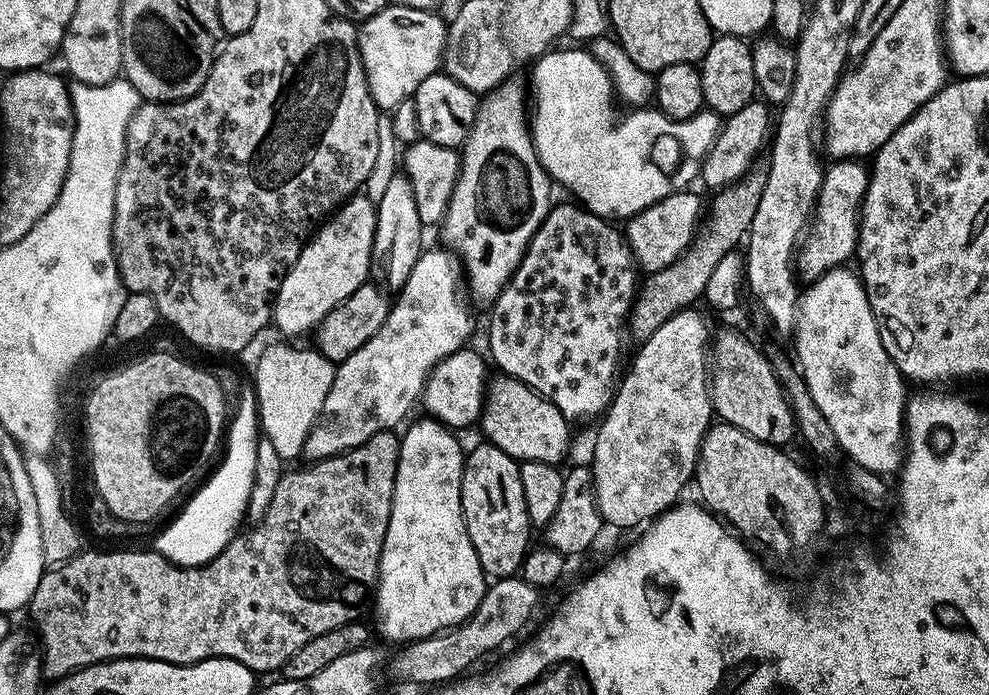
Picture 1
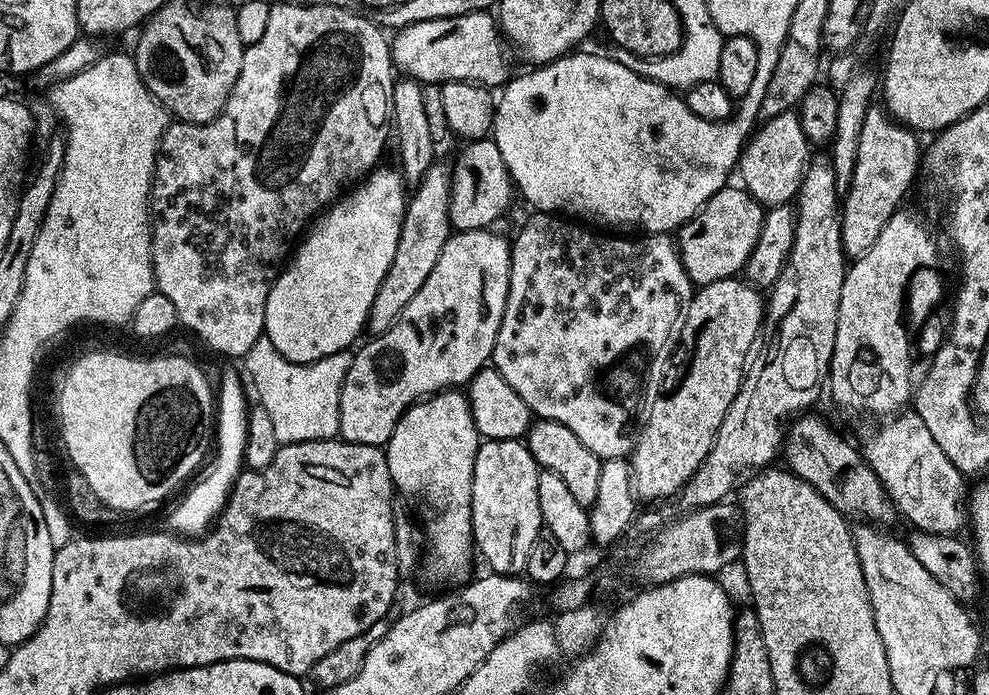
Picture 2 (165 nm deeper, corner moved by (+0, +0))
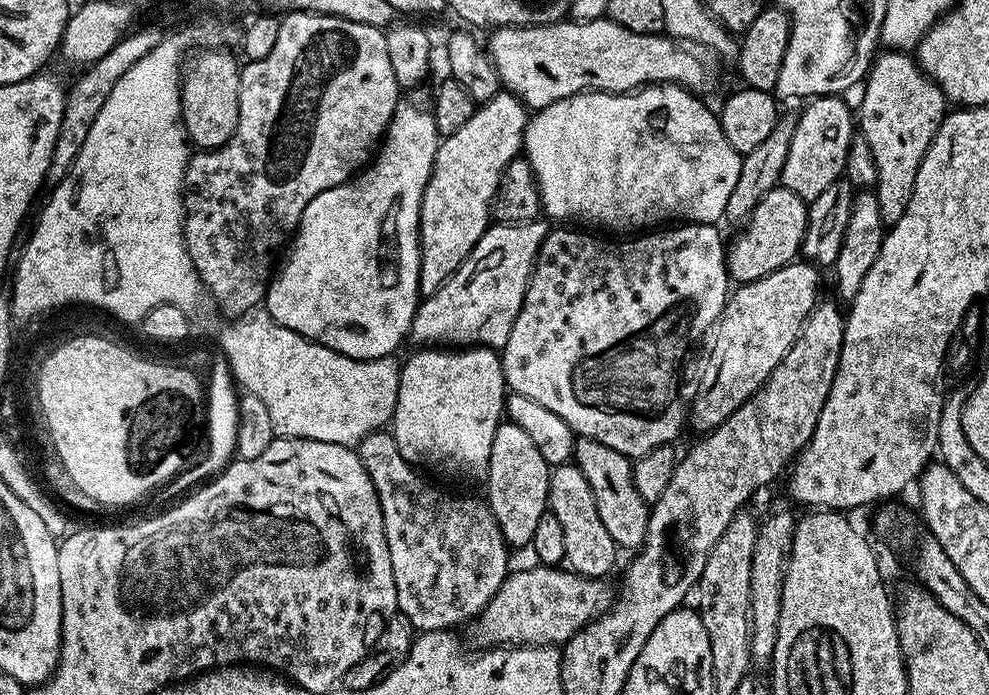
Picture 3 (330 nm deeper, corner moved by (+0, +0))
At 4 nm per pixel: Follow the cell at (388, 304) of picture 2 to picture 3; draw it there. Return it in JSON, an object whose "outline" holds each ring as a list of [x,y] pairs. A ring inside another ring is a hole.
{"outline":[[[500,91],[494,98],[477,107],[476,113],[455,134],[443,137],[436,148],[436,157],[426,190],[420,203],[420,294],[432,296],[462,266],[464,259],[474,250],[484,231],[490,226],[496,193],[504,171],[511,160],[521,155],[524,147],[524,128],[530,119],[529,109],[512,93]]]}

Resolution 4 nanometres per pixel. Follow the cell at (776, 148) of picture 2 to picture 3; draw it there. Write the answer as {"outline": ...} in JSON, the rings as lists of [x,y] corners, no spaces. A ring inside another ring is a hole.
{"outline":[[[839,95],[817,96],[809,99],[804,113],[796,116],[794,138],[790,138],[790,154],[782,166],[780,184],[794,190],[798,198],[811,202],[838,179],[845,175],[848,148],[853,144],[854,112]]]}

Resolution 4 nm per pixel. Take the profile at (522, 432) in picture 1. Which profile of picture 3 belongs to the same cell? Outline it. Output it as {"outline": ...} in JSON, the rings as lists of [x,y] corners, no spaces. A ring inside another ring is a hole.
{"outline":[[[576,436],[574,462],[578,470],[586,474],[586,482],[590,482],[590,490],[594,494],[594,506],[598,506],[598,518],[602,518],[602,526],[606,526],[610,538],[614,538],[617,549],[638,550],[644,545],[646,538],[650,505],[638,494],[638,488],[634,486],[633,461],[626,454],[610,450],[610,446],[594,438]]]}

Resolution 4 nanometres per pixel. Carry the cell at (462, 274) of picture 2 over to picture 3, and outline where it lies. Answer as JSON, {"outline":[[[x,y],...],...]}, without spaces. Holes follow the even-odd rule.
{"outline":[[[540,218],[528,224],[496,222],[489,226],[451,278],[432,296],[421,299],[412,319],[411,339],[416,339],[420,346],[479,346],[503,350],[510,338],[510,330],[514,330],[514,318],[518,318],[518,310],[522,310],[536,255],[549,231],[549,225]]]}

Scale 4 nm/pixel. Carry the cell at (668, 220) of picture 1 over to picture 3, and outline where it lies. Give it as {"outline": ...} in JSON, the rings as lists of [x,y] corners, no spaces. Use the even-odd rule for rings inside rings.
{"outline":[[[777,186],[769,190],[758,206],[743,221],[740,233],[726,248],[728,275],[737,285],[749,284],[782,266],[793,263],[800,256],[800,243],[808,225],[808,204],[794,190]]]}

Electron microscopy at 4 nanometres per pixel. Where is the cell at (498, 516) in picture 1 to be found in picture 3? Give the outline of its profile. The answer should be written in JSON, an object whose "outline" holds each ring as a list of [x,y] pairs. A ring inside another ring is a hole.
{"outline":[[[511,422],[500,423],[494,434],[494,446],[490,446],[486,503],[498,522],[504,543],[513,549],[523,544],[524,547],[531,545],[538,518],[542,518],[548,508],[549,471],[549,464],[544,461],[526,430]]]}

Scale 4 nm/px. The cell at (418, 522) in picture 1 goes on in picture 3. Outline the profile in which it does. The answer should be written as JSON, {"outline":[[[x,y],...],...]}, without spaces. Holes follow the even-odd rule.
{"outline":[[[424,346],[416,351],[420,352],[414,353],[408,361],[405,359],[400,369],[398,402],[390,421],[390,431],[398,450],[402,454],[402,458],[406,458],[406,462],[410,465],[419,466],[421,469],[433,468],[434,471],[441,472],[444,476],[453,476],[456,480],[487,481],[490,446],[494,446],[494,434],[500,423],[502,423],[502,417],[506,412],[506,385],[504,383],[504,365],[501,357],[493,349],[479,346],[464,346],[459,350],[445,350],[440,346]]]}

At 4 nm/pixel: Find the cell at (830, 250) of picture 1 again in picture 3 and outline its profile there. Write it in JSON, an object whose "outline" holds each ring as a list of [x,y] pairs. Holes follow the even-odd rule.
{"outline":[[[881,51],[873,59],[863,85],[858,132],[869,144],[877,168],[874,191],[878,210],[885,225],[891,226],[902,218],[910,202],[918,166],[944,121],[946,101],[940,87],[924,74],[911,55],[903,52]]]}

